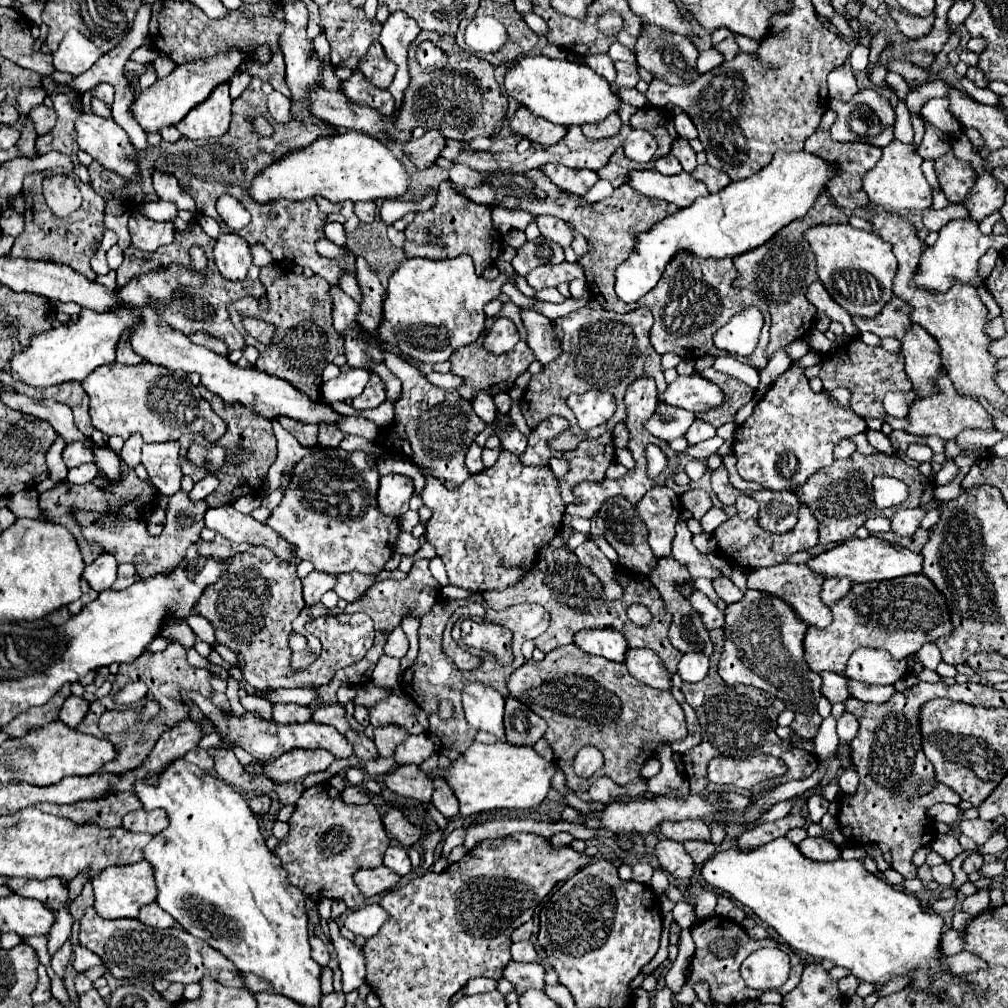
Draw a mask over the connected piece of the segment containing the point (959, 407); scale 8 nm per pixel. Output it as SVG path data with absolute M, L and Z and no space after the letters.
M939 374L939 378L935 380L935 384L939 386L939 392L933 396L925 396L925 398L917 398L913 402L913 410L909 410L907 420L909 426L905 428L905 432L909 434L925 434L925 436L939 436L943 440L955 440L955 436L965 430L965 428L993 428L989 414L981 408L981 404L971 398L971 396L963 396L959 394L951 380L947 380L945 374Z

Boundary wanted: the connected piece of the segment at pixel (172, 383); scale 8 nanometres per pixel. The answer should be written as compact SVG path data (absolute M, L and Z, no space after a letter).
M113 362L91 372L91 376L81 382L81 386L91 398L89 414L93 426L107 436L115 434L127 438L139 432L145 442L167 442L179 440L181 434L199 432L209 442L215 442L227 430L223 420L211 412L207 400L199 396L199 390L189 382L185 372L171 372L163 366L147 362L137 366L121 366Z

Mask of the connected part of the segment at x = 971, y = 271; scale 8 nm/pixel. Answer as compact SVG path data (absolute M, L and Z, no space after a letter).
M963 218L963 220L951 220L939 230L939 238L935 246L927 248L921 256L919 272L915 276L915 284L927 290L937 290L937 292L947 292L951 288L953 280L961 282L971 282L979 280L977 278L977 262L979 258L993 246L993 236L985 236L979 230L979 222L973 218Z

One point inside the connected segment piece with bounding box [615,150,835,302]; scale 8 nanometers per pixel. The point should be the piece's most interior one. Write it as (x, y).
(746, 214)

